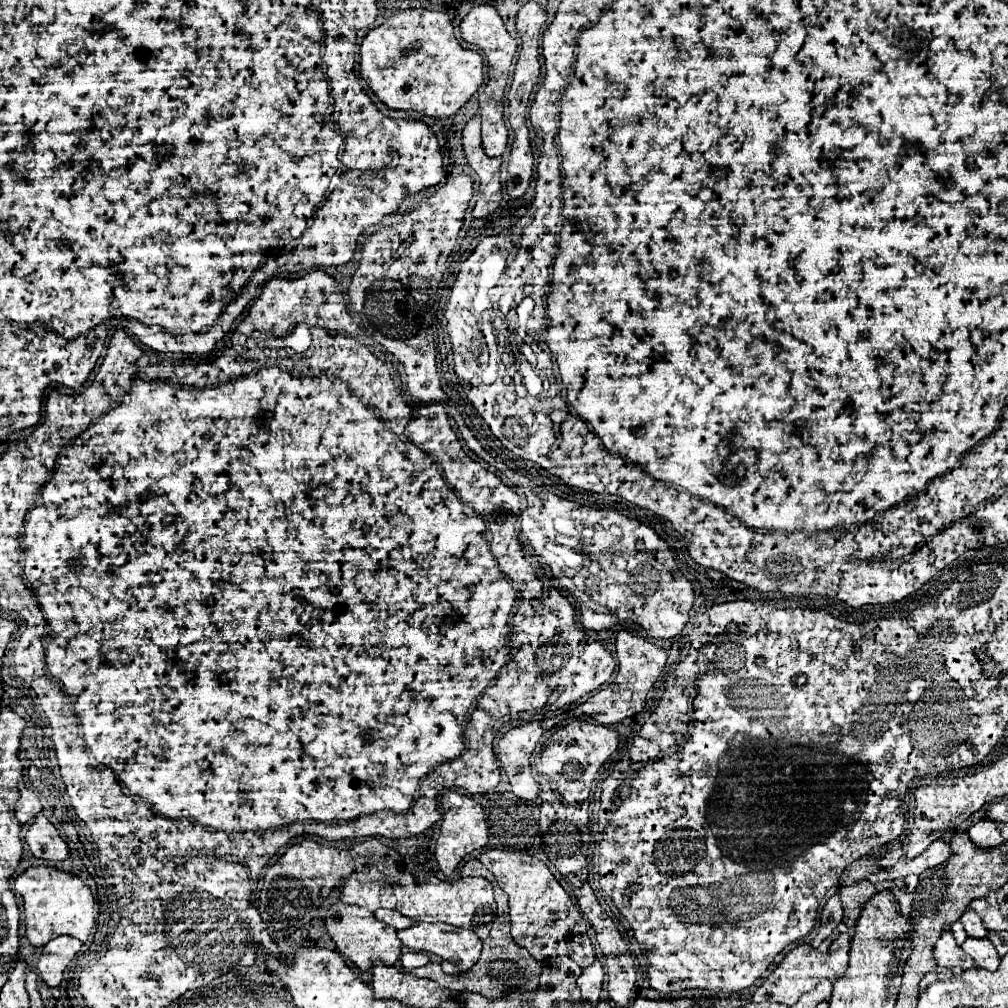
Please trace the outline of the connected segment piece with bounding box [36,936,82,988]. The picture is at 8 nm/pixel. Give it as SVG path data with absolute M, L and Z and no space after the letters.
M58 936L50 940L44 946L38 966L36 966L42 982L50 988L58 986L68 962L80 952L80 948L82 948L82 942L72 936Z

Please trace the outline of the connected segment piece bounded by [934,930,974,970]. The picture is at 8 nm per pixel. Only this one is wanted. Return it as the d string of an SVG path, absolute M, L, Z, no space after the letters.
M944 930L944 934L940 936L940 940L936 942L936 946L934 946L934 956L936 956L938 966L946 966L946 968L960 966L962 970L974 968L974 962L968 962L968 956L966 956L964 950L956 944L954 936L952 936L948 930Z

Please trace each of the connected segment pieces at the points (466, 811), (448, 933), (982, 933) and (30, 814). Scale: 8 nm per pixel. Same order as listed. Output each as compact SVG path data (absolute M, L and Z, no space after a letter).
M446 792L442 796L440 808L444 810L444 814L442 814L440 836L436 840L436 860L438 860L440 870L446 876L450 876L468 854L488 846L488 828L486 828L486 818L484 818L482 806L478 806L468 796L462 796L458 792Z
M418 922L412 928L400 930L398 936L406 948L436 954L442 960L458 964L460 972L468 972L480 960L482 952L482 940L474 930L464 930L450 924Z
M966 910L966 912L962 914L960 922L964 924L964 930L966 930L968 936L972 936L972 938L986 938L986 936L988 936L988 932L986 932L980 916L978 916L974 910Z
M22 790L20 798L16 802L16 818L22 824L26 824L26 822L30 822L40 812L42 812L42 804L40 804L38 796L32 790Z

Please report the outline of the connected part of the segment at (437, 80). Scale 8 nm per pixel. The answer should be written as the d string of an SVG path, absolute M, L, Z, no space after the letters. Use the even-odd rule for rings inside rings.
M406 10L398 16L388 18L382 26L366 34L360 56L360 76L368 82L370 90L380 98L386 108L416 112L428 118L454 116L470 100L470 96L476 94L484 80L482 56L474 50L462 48L454 38L454 28L448 14L434 10Z

